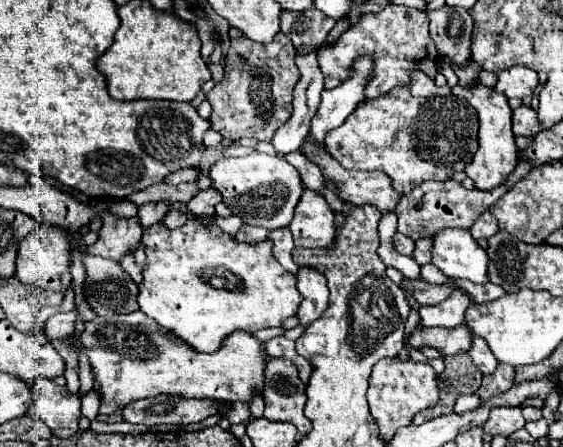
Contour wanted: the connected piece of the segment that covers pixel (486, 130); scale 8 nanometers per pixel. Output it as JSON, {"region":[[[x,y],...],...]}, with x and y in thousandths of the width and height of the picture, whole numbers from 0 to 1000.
{"region":[[[808,190],[801,204],[808,213],[826,217],[847,244],[847,257],[851,257],[851,329],[840,347],[840,365],[829,369],[826,378],[829,396],[840,400],[844,423],[851,427],[872,427],[879,418],[890,418],[922,365],[918,324],[908,293],[908,239],[897,213],[883,213],[872,195],[861,195],[861,190],[833,195],[833,204],[826,204],[826,195],[819,190]]]}

